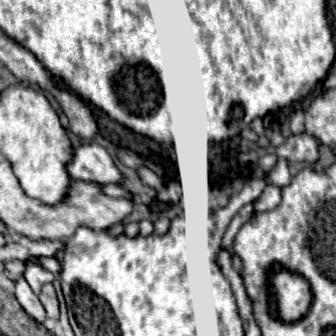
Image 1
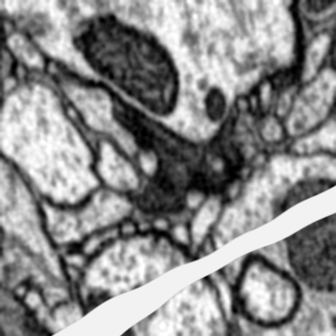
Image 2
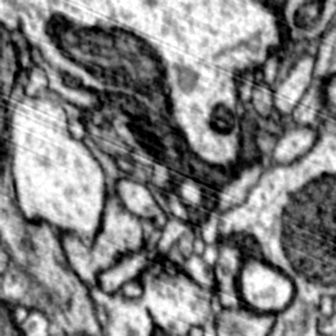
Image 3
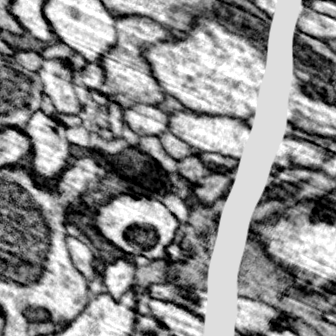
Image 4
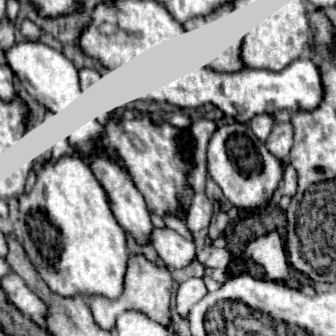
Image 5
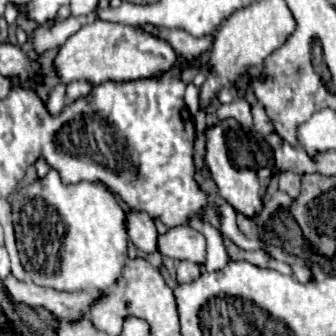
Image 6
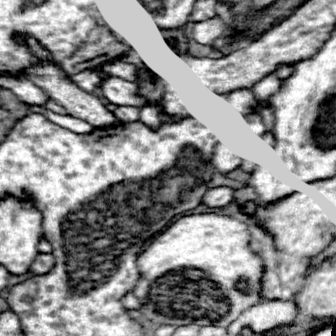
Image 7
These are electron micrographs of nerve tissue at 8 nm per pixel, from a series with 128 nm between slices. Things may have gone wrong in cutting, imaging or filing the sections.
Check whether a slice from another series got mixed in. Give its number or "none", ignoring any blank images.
none

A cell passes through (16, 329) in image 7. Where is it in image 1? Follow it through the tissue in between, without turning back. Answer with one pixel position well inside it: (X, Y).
(24, 125)

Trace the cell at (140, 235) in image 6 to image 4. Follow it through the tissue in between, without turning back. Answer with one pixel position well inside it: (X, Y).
(233, 138)

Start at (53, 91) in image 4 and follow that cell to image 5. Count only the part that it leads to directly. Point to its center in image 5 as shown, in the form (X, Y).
(192, 292)

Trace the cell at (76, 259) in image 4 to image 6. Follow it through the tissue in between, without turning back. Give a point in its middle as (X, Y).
(289, 182)

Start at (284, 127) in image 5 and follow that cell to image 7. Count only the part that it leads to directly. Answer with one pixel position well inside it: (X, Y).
(121, 68)

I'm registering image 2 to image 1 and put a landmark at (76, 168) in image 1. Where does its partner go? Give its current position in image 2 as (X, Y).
(87, 157)

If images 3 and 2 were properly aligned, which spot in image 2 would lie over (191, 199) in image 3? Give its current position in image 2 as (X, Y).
(184, 189)

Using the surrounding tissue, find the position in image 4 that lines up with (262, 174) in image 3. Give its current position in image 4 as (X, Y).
(85, 223)

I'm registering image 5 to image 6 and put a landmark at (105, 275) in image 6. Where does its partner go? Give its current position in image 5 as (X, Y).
(112, 290)

